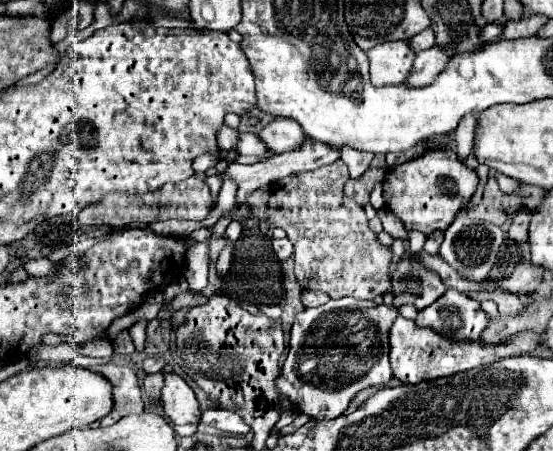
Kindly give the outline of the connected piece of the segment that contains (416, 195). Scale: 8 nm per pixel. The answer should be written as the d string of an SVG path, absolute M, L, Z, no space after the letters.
M449 149L427 150L423 156L387 170L387 176L383 180L383 198L385 198L385 206L403 222L405 230L419 230L425 236L429 236L435 230L445 230L455 220L457 212L469 204L471 196L477 190L477 184L479 184L477 174L469 170L461 160L457 160L453 151Z

